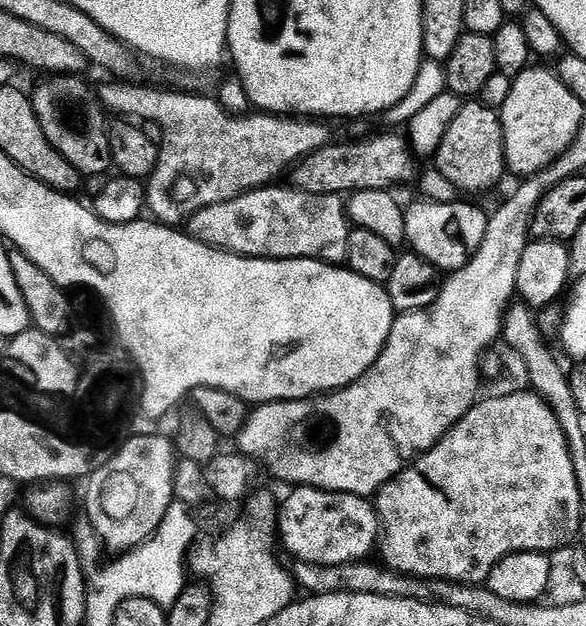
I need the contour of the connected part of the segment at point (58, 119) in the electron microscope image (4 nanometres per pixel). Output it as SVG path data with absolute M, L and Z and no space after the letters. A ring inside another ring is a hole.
M48 75L43 78L44 82L41 83L40 86L37 87L36 90L31 90L30 96L32 99L32 106L34 107L34 111L38 115L38 123L42 123L42 131L46 131L46 139L50 139L50 143L54 143L54 147L58 150L59 153L62 154L66 159L70 159L70 163L74 163L74 167L78 170L81 175L85 178L88 177L96 177L99 173L104 173L109 168L110 170L113 168L114 162L112 159L112 135L110 132L110 114L107 109L104 107L104 103L99 92L96 93L91 89L90 86L84 82L85 78L80 75Z

